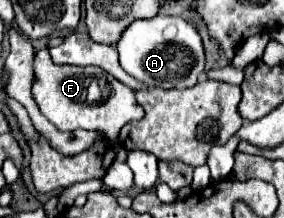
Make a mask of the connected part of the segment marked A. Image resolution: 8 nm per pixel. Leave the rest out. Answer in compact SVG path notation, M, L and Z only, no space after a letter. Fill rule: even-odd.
M155 16L151 20L135 20L117 42L121 68L135 76L139 82L171 90L191 88L199 82L205 70L205 48L203 40L193 24L179 16Z

